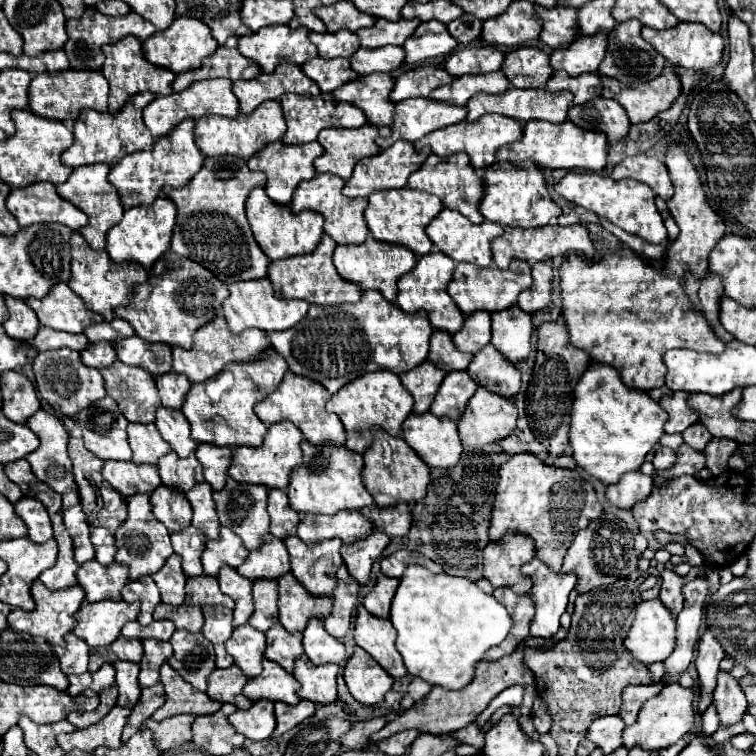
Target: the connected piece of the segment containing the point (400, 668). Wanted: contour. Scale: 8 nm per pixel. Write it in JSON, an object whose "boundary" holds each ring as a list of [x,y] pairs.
{"boundary":[[[358,607],[354,641],[358,647],[368,651],[394,679],[400,679],[406,675],[406,669],[398,649],[394,647],[394,639],[396,633],[390,619],[378,619],[366,611],[366,607]]]}

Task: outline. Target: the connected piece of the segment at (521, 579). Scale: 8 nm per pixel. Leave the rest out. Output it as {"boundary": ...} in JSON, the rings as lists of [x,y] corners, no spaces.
{"boundary":[[[508,533],[500,543],[484,549],[484,577],[494,589],[510,587],[518,595],[526,595],[532,583],[520,573],[520,567],[534,557],[534,541],[520,533]]]}

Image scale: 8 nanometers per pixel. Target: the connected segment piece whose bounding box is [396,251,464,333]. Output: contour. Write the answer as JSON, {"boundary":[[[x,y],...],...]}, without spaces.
{"boundary":[[[432,251],[424,257],[420,257],[416,267],[410,273],[406,273],[404,277],[398,279],[398,297],[396,297],[398,307],[406,313],[414,313],[414,311],[424,309],[424,311],[428,311],[430,323],[436,329],[456,333],[462,327],[464,317],[462,317],[462,313],[458,313],[458,307],[454,305],[454,301],[450,301],[450,295],[446,293],[446,287],[450,283],[454,267],[456,267],[456,263],[440,251]]]}

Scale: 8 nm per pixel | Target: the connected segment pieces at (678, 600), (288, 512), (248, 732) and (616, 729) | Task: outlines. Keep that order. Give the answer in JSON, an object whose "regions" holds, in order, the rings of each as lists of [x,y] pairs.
{"regions":[[[[664,569],[660,575],[662,575],[660,601],[664,601],[664,605],[668,605],[670,613],[674,613],[674,617],[676,617],[682,609],[682,583],[684,581],[670,569]]],[[[270,489],[268,491],[268,515],[270,515],[270,533],[278,539],[286,539],[290,535],[296,535],[296,527],[300,523],[300,515],[290,509],[288,497],[284,489]]],[[[256,701],[246,711],[238,709],[236,713],[230,715],[230,723],[244,737],[248,737],[252,741],[264,741],[272,735],[274,727],[276,727],[274,703],[272,701]]],[[[610,715],[610,717],[600,717],[596,719],[588,731],[586,737],[598,747],[602,749],[604,755],[616,751],[618,747],[622,747],[622,731],[624,731],[624,721],[618,715]]]]}

